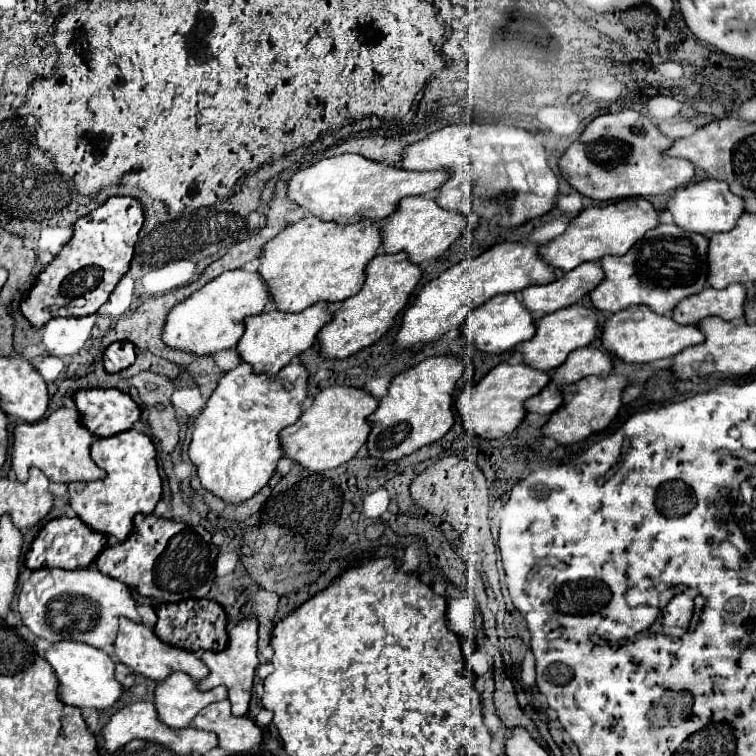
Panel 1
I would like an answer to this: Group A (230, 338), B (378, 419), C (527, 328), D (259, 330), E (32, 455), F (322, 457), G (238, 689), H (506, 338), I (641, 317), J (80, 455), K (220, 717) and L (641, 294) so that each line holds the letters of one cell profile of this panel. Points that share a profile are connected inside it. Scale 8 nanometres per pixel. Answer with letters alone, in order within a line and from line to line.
A
B
C H
D
E J
F
G
I
K
L

